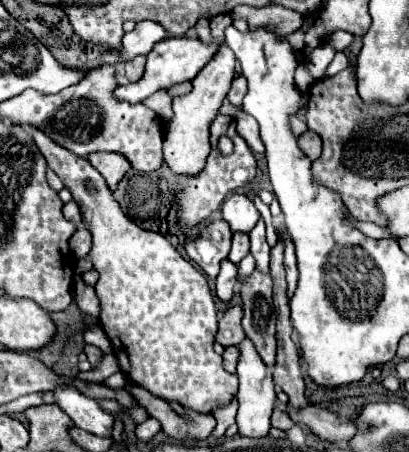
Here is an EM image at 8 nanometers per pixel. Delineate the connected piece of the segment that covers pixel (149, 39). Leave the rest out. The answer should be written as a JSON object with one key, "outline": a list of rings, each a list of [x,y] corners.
{"outline":[[[141,20],[137,22],[135,30],[125,34],[123,38],[123,52],[115,58],[115,54],[105,54],[101,58],[103,64],[121,64],[133,56],[139,56],[139,54],[147,54],[155,42],[163,40],[167,36],[167,30],[163,28],[163,24],[155,22],[155,20]]]}

